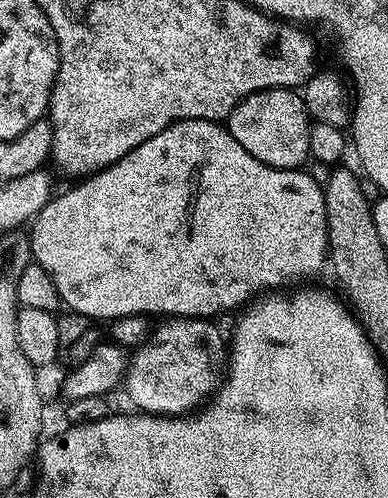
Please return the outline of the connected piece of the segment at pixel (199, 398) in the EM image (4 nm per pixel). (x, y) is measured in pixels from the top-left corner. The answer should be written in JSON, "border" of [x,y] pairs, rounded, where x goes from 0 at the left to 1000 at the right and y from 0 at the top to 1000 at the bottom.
{"border":[[[472,637],[441,651],[433,685],[363,693],[332,725],[320,783],[374,833],[477,833],[513,821],[559,789],[582,751],[588,691],[549,645]]]}

